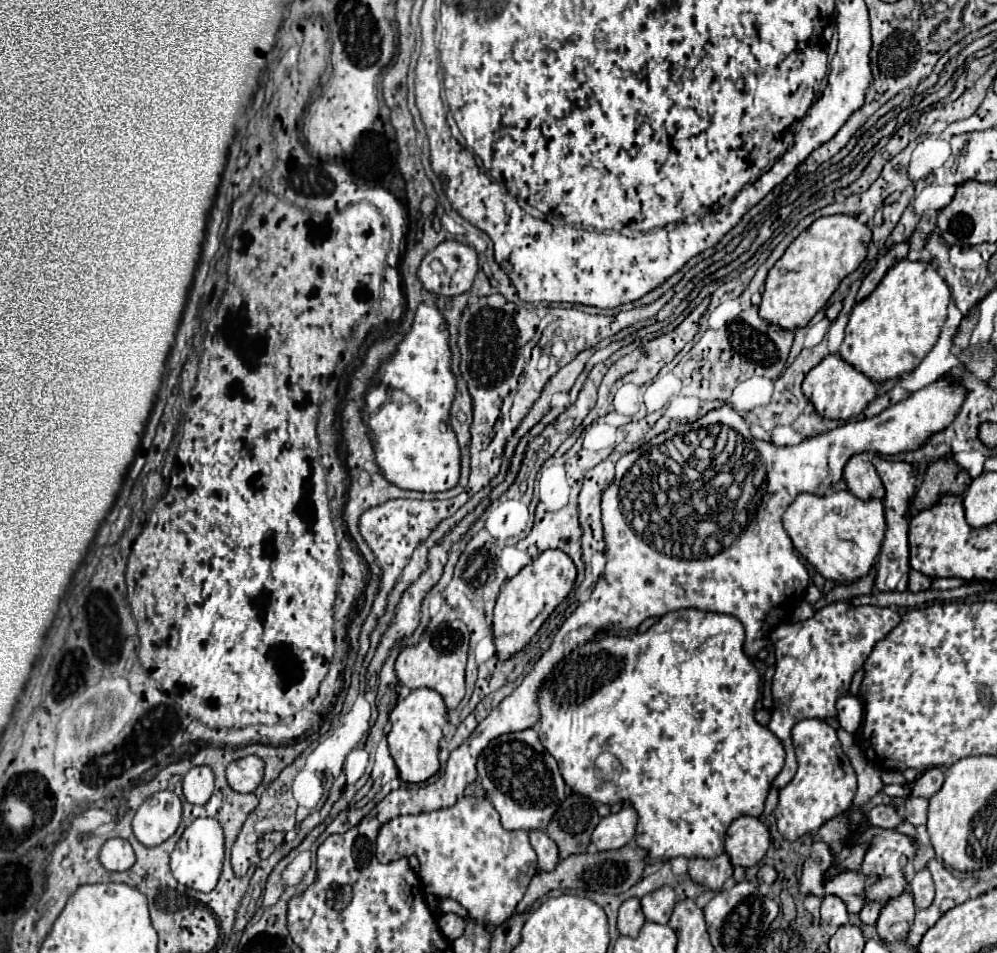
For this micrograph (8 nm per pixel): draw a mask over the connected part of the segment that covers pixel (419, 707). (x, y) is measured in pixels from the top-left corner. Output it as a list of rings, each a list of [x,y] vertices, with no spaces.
[[[414,689],[406,699],[400,699],[390,711],[392,729],[388,733],[388,747],[396,761],[402,781],[420,783],[432,777],[438,769],[438,741],[442,737],[442,727],[446,725],[448,713],[446,705],[438,693],[432,689]]]

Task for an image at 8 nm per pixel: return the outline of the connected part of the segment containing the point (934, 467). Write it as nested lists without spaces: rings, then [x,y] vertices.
[[[942,457],[936,463],[930,463],[928,471],[924,473],[920,491],[912,499],[912,507],[918,511],[926,509],[938,501],[940,493],[962,495],[966,493],[970,483],[972,483],[972,477],[964,467],[960,467],[950,457]]]

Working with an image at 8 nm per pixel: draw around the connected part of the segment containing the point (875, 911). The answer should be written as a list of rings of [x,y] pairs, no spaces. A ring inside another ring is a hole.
[[[868,901],[868,903],[862,907],[862,911],[860,911],[862,923],[874,925],[876,919],[878,919],[878,915],[880,915],[880,909],[882,909],[882,905],[880,905],[878,901]]]

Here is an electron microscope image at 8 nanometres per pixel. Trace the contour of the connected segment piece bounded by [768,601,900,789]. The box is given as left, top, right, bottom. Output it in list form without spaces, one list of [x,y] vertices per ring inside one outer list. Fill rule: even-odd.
[[[838,601],[816,611],[812,619],[780,625],[770,633],[776,649],[776,673],[772,681],[772,695],[776,705],[768,729],[782,741],[786,749],[786,763],[774,779],[774,787],[782,789],[788,785],[798,767],[790,741],[792,727],[802,719],[836,717],[836,701],[848,695],[852,675],[864,665],[872,647],[898,623],[900,613],[892,607],[852,607],[850,603]]]

